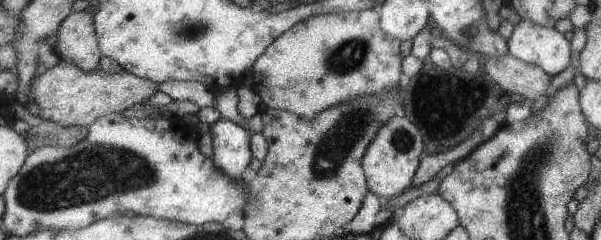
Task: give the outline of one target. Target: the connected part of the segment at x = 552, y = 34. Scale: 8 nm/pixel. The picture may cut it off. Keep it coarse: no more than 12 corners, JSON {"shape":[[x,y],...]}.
{"shape":[[522,19],[508,49],[552,77],[570,63],[555,27]]}

